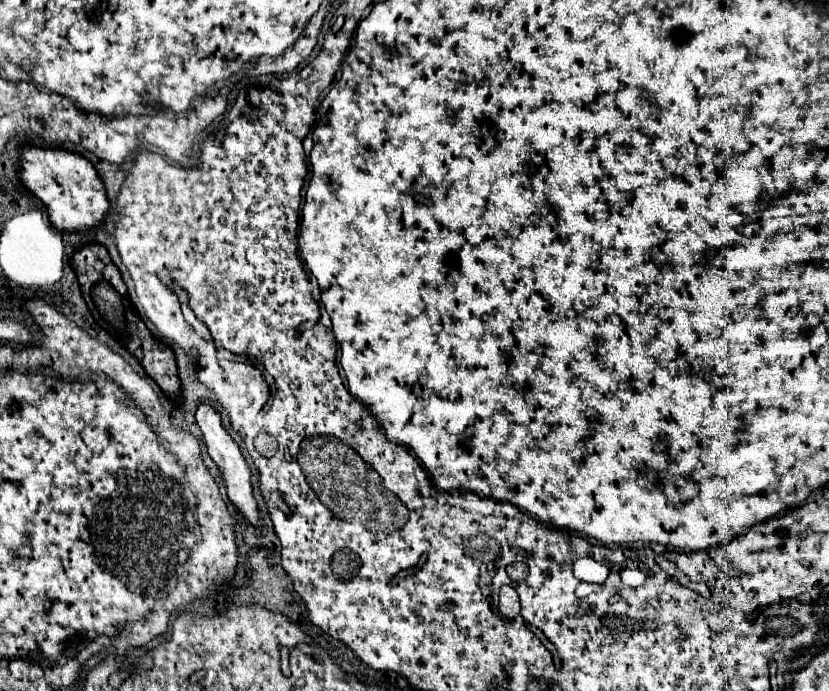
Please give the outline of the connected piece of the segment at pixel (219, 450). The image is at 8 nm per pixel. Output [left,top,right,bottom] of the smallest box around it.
[196,403,260,527]

